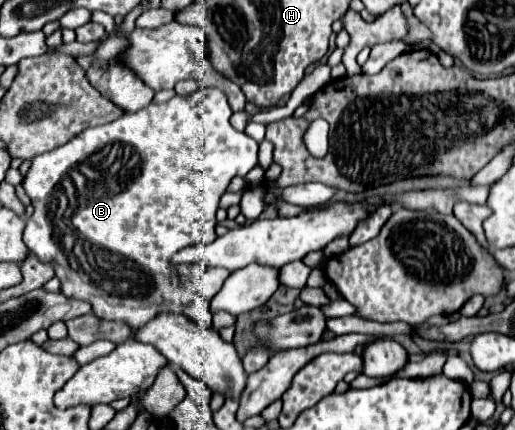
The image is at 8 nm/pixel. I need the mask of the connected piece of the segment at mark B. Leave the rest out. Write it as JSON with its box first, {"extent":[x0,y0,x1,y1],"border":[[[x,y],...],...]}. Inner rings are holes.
{"extent":[22,89,258,329],"border":[[[198,89],[196,93],[192,93],[188,97],[174,95],[170,101],[166,101],[162,105],[152,103],[150,107],[146,107],[142,111],[124,113],[114,123],[88,127],[80,135],[76,135],[72,141],[68,141],[66,145],[30,159],[30,169],[22,181],[22,187],[26,189],[26,195],[30,197],[30,201],[34,205],[34,213],[26,221],[24,241],[26,241],[26,247],[30,249],[30,253],[34,253],[36,257],[42,257],[42,261],[50,261],[50,265],[54,265],[54,273],[60,279],[60,293],[64,293],[70,299],[88,301],[92,305],[92,313],[100,319],[126,321],[134,329],[138,329],[138,325],[146,325],[146,321],[152,321],[154,317],[158,317],[158,313],[178,313],[202,327],[208,327],[208,329],[212,327],[210,301],[212,301],[214,293],[218,293],[218,289],[222,289],[230,271],[222,268],[200,267],[196,264],[186,265],[186,267],[170,267],[170,255],[174,255],[182,247],[210,243],[216,239],[216,233],[214,233],[216,209],[218,209],[218,201],[220,201],[222,193],[226,191],[232,177],[236,177],[236,175],[246,177],[246,173],[258,163],[258,143],[252,137],[248,137],[246,133],[236,131],[230,125],[230,115],[232,115],[232,109],[228,105],[226,95],[220,89]]]}

